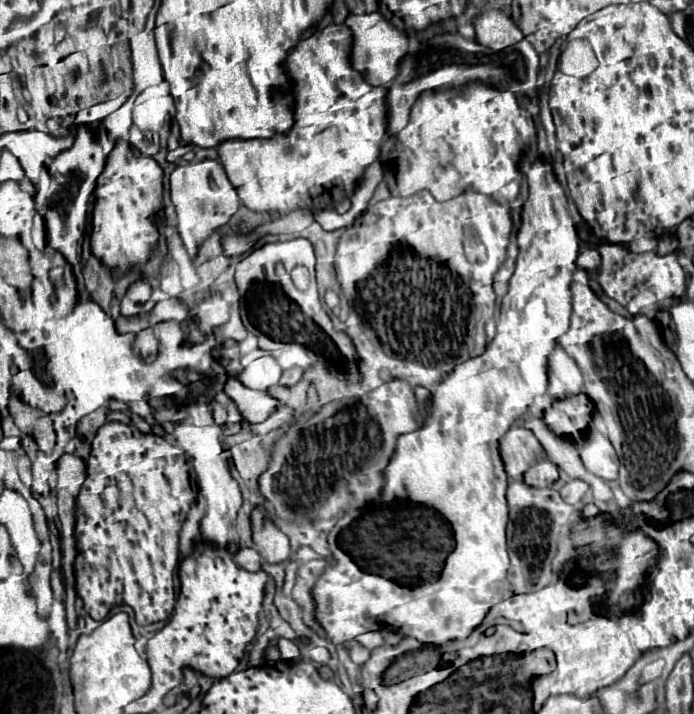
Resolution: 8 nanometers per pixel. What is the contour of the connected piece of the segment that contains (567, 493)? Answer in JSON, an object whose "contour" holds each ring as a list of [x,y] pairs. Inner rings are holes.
{"contour":[[[570,480],[570,482],[562,488],[562,496],[564,496],[566,502],[574,504],[574,502],[582,500],[582,496],[584,496],[586,490],[588,490],[588,486],[586,486],[584,480]]]}

